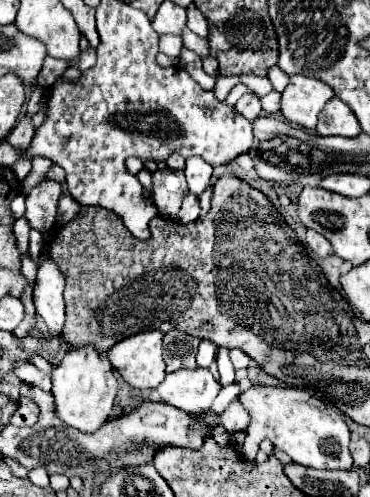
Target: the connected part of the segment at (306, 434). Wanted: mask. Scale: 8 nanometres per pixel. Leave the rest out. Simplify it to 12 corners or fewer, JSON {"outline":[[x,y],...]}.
{"outline":[[310,390],[242,392],[240,455],[268,438],[294,462],[350,470],[350,430]]}

